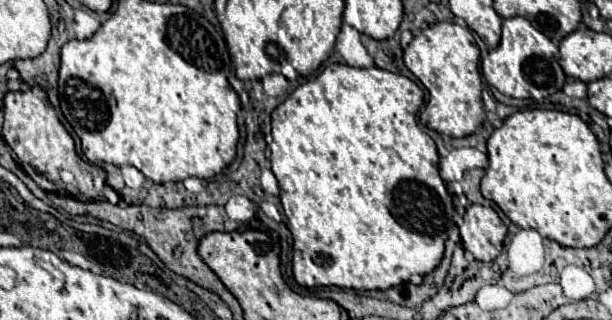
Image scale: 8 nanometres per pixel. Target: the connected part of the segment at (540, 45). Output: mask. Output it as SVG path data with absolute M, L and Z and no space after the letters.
M514 16L502 20L502 40L498 48L494 48L482 60L482 74L490 86L500 90L504 96L510 98L534 98L542 102L548 94L562 90L566 82L566 74L558 64L558 48L538 32L526 18Z

